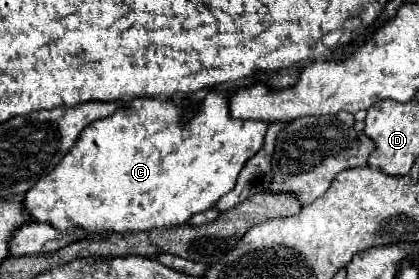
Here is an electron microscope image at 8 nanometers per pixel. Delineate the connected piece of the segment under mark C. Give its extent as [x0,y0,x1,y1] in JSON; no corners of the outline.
[23,90,269,234]

